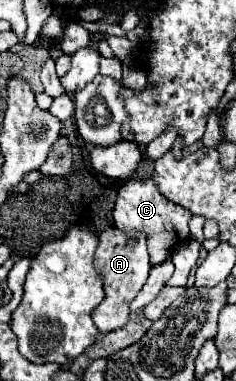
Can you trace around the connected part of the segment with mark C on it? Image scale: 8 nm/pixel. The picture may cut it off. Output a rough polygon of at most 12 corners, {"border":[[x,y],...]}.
{"border":[[153,179],[117,189],[115,227],[147,235],[151,265],[189,239],[191,211]]}

